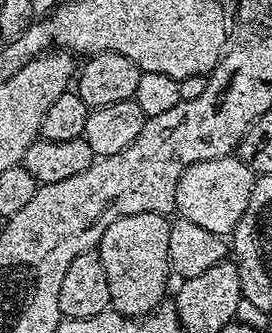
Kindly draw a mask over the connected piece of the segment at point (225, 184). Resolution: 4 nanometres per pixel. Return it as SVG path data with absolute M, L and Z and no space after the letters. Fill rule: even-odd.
M236 155L193 161L191 165L184 166L176 183L175 212L185 221L198 223L198 227L205 231L231 234L246 209L253 180L254 174L248 163Z

